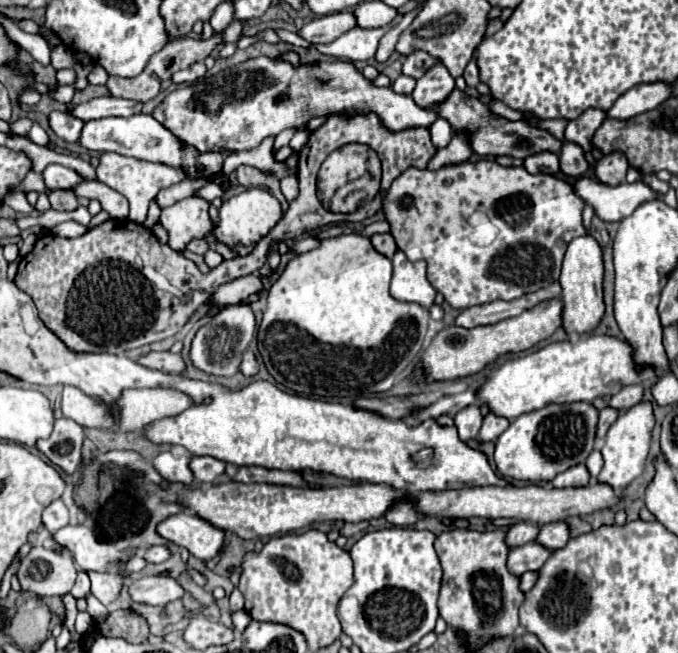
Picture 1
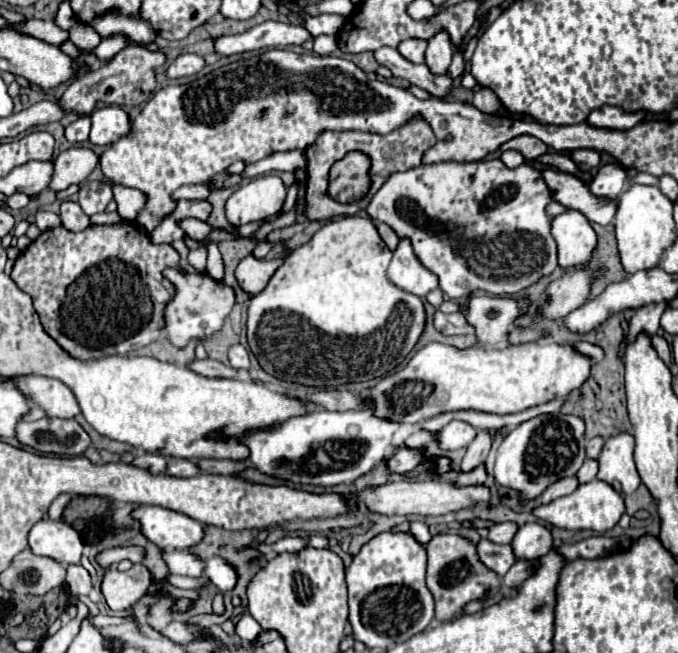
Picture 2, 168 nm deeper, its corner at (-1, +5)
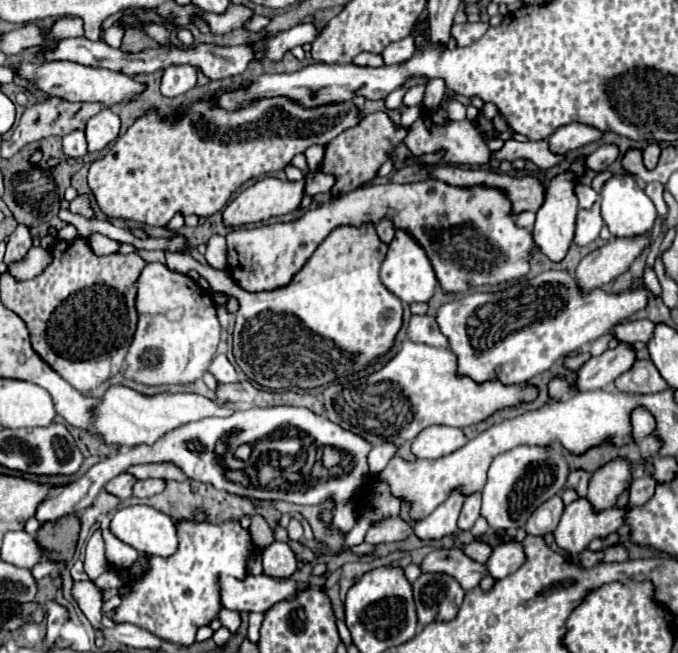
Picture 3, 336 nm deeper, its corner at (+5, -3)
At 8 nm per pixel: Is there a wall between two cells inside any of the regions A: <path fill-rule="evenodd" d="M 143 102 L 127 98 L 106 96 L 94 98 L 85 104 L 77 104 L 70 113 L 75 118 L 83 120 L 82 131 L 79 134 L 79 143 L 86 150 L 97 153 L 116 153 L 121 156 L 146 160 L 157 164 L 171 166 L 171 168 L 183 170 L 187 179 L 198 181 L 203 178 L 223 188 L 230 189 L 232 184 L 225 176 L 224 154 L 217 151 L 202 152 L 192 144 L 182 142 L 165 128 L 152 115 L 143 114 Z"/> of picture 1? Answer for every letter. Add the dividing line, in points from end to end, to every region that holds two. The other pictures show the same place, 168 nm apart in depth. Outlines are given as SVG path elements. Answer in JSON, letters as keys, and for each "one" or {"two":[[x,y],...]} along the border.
{"A":{"two":[[140,113],[129,116],[97,117],[83,122]]}}

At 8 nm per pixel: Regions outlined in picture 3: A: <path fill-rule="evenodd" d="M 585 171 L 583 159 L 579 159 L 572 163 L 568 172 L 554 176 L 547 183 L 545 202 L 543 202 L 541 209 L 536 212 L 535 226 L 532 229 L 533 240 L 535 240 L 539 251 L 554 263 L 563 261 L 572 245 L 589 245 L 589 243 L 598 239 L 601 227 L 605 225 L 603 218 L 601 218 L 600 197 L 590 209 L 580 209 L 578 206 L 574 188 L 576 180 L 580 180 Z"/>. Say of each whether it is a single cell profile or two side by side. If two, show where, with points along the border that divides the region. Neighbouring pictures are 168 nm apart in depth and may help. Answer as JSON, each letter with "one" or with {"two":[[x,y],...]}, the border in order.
{"A":{"two":[[579,208],[576,212],[576,226],[572,238],[574,244]]}}

